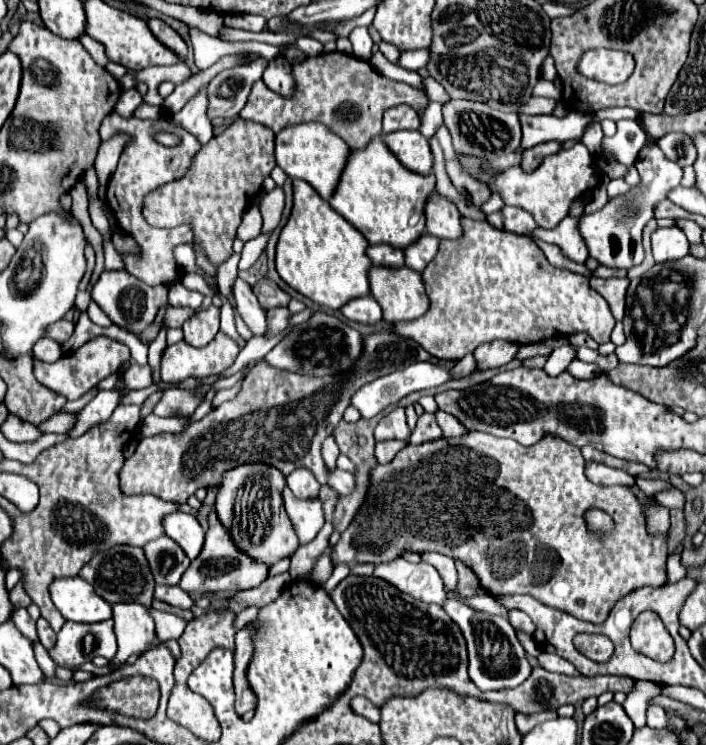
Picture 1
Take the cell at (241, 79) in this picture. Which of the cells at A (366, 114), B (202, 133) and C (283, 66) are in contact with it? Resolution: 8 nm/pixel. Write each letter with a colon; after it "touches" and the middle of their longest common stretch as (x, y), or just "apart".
A: touches (248, 96)
B: touches (208, 103)
C: touches (264, 70)

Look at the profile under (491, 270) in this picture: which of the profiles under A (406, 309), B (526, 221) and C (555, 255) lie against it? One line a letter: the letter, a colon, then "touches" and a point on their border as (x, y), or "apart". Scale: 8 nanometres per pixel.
A: touches (428, 304)
B: touches (515, 233)
C: touches (557, 266)

